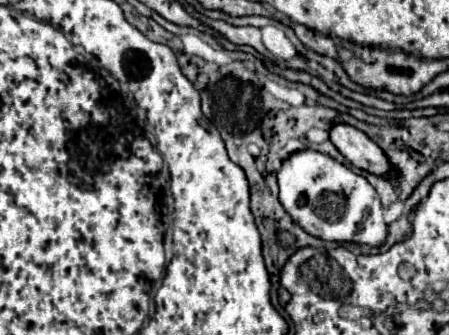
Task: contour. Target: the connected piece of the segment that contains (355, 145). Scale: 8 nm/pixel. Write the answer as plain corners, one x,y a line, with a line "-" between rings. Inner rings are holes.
334,123
330,129
328,129
328,135
330,135
330,141
334,143
334,147
354,165
354,167
360,167
364,171
370,171
370,173
388,173
388,161
384,161
384,153
380,153
380,147
362,131
358,131
356,127
352,125
346,125
346,123

